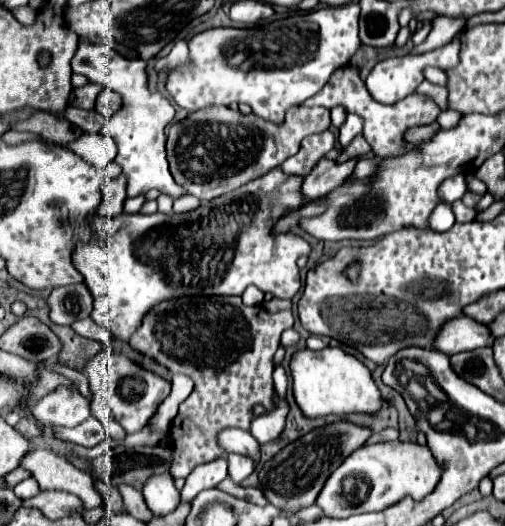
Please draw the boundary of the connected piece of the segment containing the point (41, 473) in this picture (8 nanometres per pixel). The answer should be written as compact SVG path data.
M33 449L23 457L23 463L19 465L25 471L29 471L37 483L41 485L41 491L57 489L77 495L85 509L103 507L103 493L95 487L93 479L71 465L67 459L61 459L45 449Z

